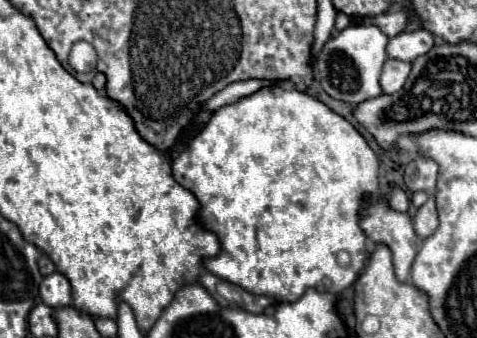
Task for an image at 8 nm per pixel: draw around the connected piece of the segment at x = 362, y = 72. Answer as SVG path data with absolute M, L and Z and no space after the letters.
M352 24L332 36L316 56L316 66L324 92L352 106L380 96L382 90L378 78L382 72L382 64L388 60L386 44L388 36L374 24Z

